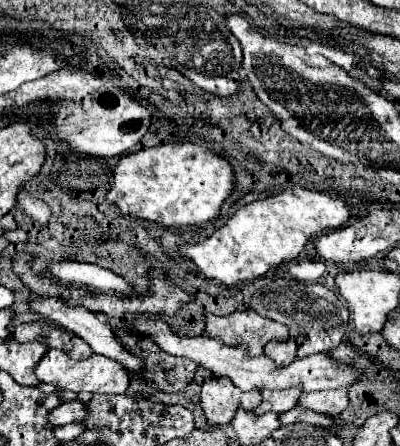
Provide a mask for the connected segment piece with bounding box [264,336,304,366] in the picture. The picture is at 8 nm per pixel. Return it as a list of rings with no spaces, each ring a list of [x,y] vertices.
[[[304,336],[296,342],[294,338],[290,340],[284,340],[284,342],[278,342],[278,340],[272,340],[266,344],[264,352],[278,364],[278,366],[284,366],[284,364],[290,364],[294,358],[296,358],[296,350],[298,350],[298,344],[304,342]]]

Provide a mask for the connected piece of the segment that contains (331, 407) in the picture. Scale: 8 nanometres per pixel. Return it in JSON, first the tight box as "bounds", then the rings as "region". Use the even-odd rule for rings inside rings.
{"bounds":[300,388,348,418],"region":[[[344,388],[304,392],[300,396],[300,406],[338,418],[342,414],[342,410],[348,406],[348,392]]]}

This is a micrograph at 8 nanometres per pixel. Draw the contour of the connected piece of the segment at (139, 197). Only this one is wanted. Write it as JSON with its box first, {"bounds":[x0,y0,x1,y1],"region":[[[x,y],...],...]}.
{"bounds":[106,142,234,226],"region":[[[184,142],[184,144],[162,144],[156,148],[144,148],[140,152],[124,156],[116,166],[114,184],[106,198],[112,204],[116,204],[122,212],[134,212],[134,216],[138,218],[160,222],[164,226],[192,226],[218,218],[220,208],[224,200],[230,198],[232,190],[234,190],[234,168],[210,148]]]}

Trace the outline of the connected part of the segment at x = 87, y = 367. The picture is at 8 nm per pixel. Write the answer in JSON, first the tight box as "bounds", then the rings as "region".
{"bounds":[36,348,130,394],"region":[[[50,348],[46,356],[40,360],[36,366],[36,376],[40,382],[48,382],[58,386],[60,390],[70,390],[70,392],[92,392],[92,394],[124,394],[130,386],[130,376],[128,370],[118,364],[116,360],[110,360],[106,356],[92,354],[86,360],[74,360],[68,352]]]}

